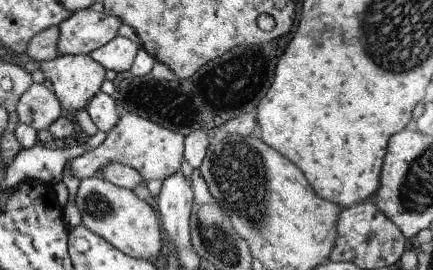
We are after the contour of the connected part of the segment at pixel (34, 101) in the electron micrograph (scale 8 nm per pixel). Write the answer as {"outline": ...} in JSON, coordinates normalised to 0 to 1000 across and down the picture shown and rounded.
{"outline":[[[74,307],[37,381],[42,448],[69,463],[81,485],[109,481],[143,419],[127,348],[99,311]]]}

